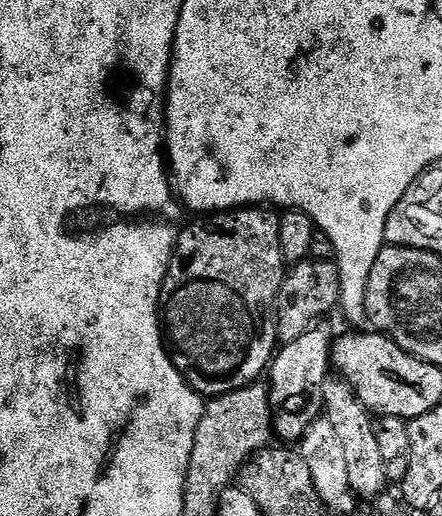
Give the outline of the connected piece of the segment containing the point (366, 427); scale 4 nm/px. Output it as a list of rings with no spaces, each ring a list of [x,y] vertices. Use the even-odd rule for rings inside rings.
[[[340,376],[329,377],[322,388],[322,403],[325,419],[332,422],[343,443],[351,491],[362,500],[372,500],[382,495],[390,486],[390,481],[385,473],[384,461],[381,460],[373,417],[362,404],[355,388]]]

